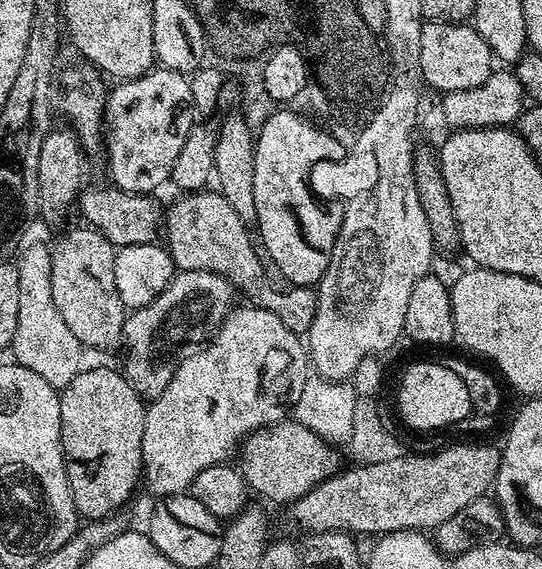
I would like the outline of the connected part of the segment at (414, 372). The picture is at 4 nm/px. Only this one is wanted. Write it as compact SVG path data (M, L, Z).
M419 360L404 370L399 380L399 416L409 427L419 432L431 432L434 428L459 424L471 415L469 394L461 378L457 378L457 374L453 374L446 363L434 364L431 360Z

